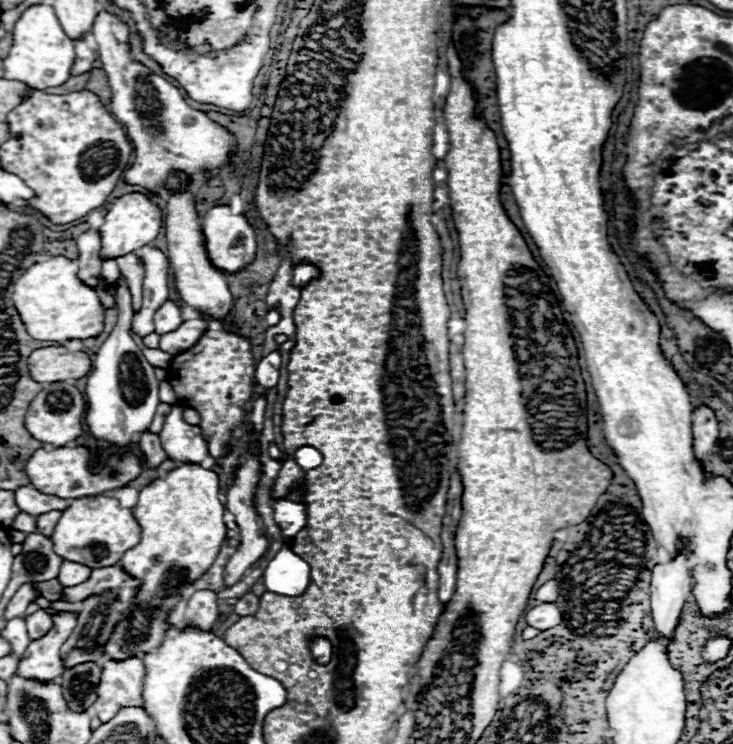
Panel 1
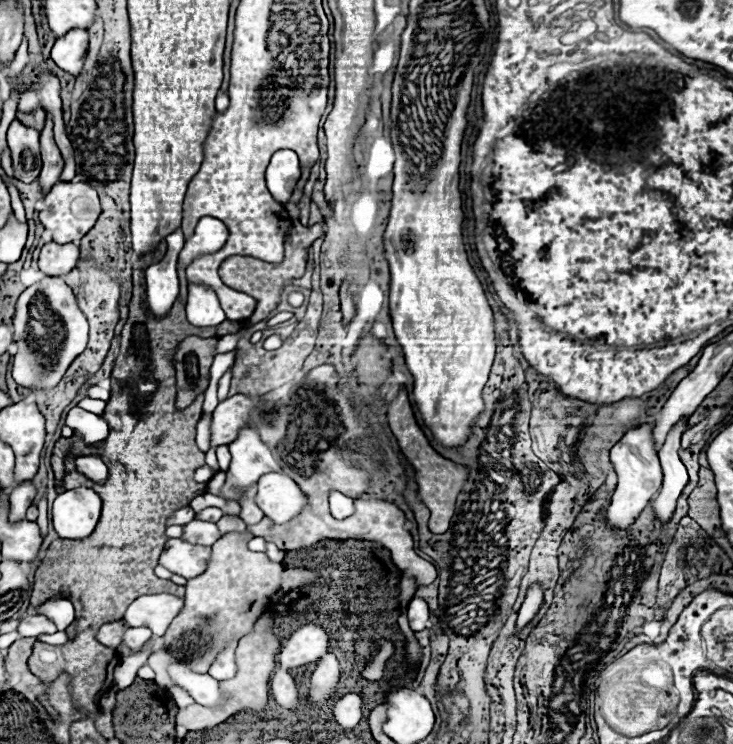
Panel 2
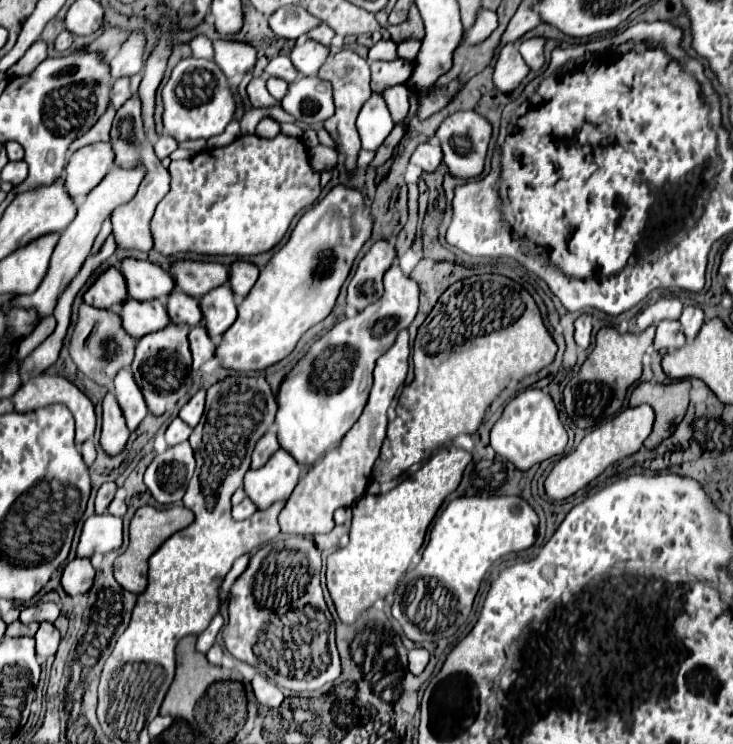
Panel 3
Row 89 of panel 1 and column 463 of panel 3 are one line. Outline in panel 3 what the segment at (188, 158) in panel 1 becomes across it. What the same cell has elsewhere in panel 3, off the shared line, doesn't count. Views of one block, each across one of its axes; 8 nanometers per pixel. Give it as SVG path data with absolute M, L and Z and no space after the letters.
M464 110L464 112L454 112L448 116L436 130L436 138L442 144L444 152L444 162L448 164L452 176L460 178L474 178L482 172L484 168L484 158L488 150L488 140L492 136L492 126L488 124L486 118L476 114L474 110Z

